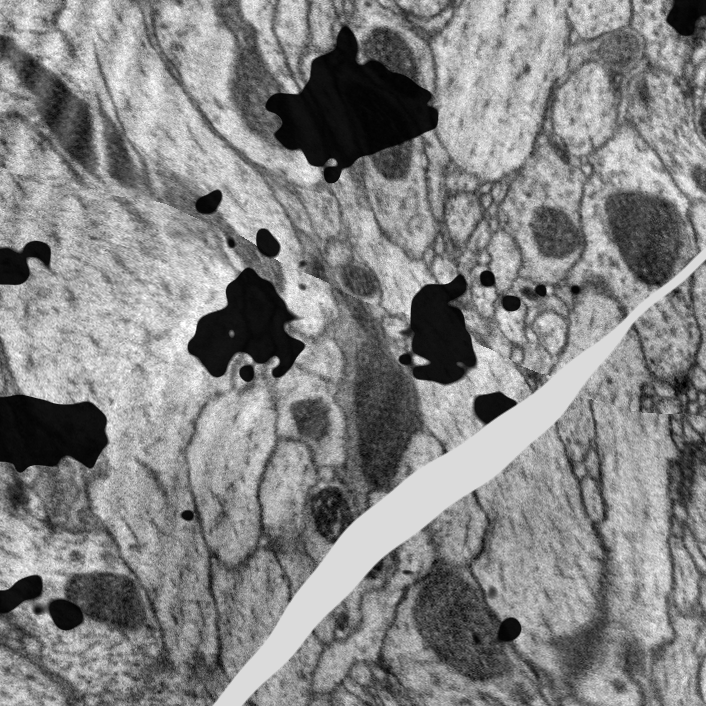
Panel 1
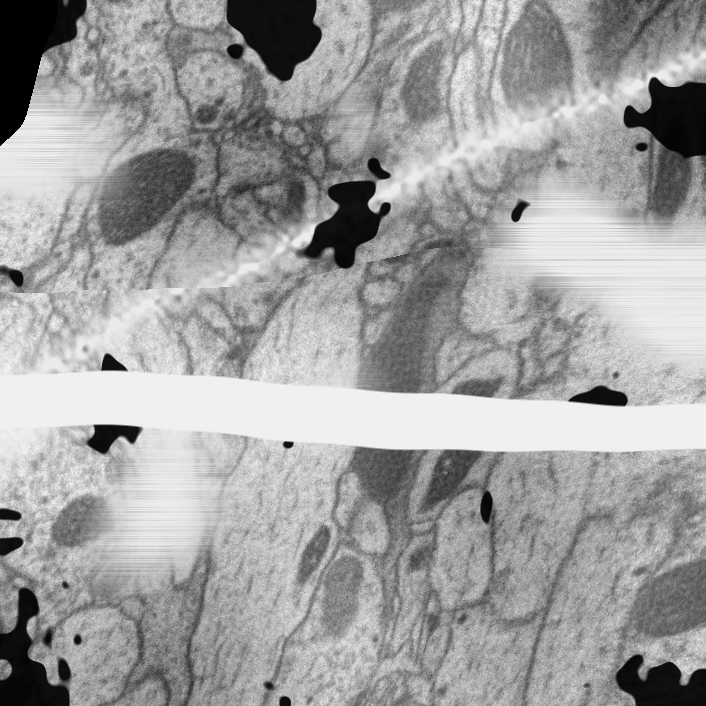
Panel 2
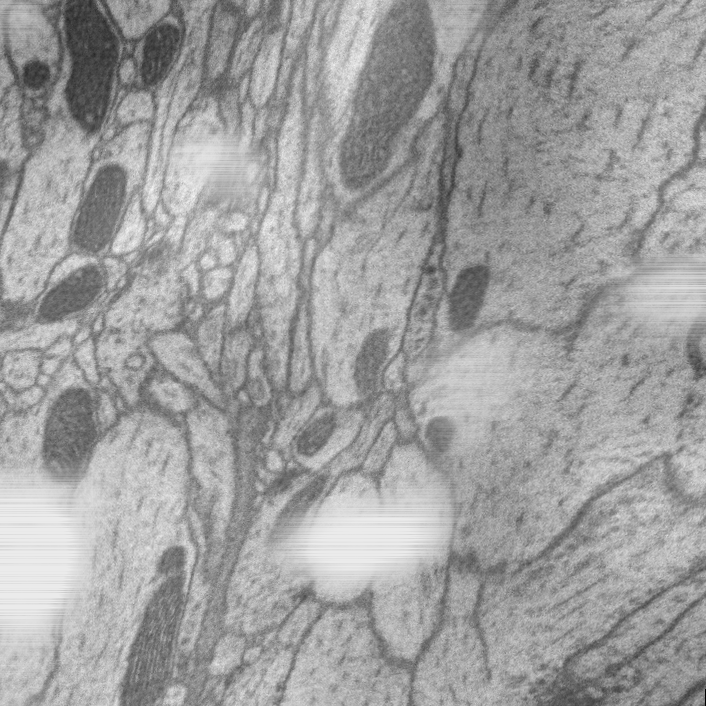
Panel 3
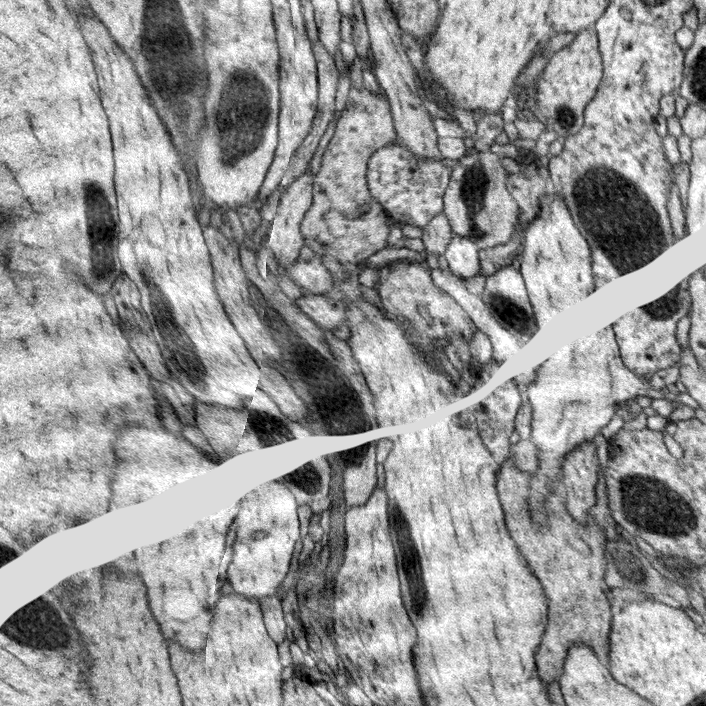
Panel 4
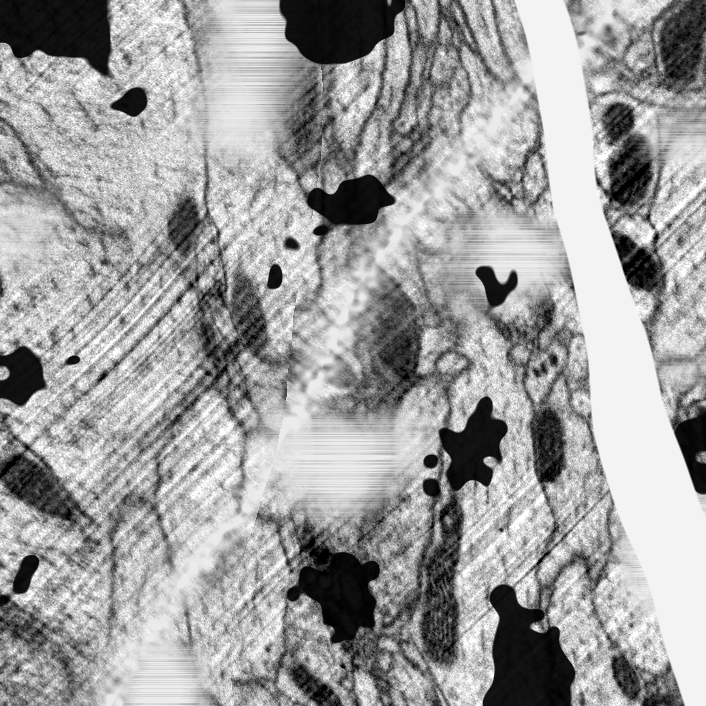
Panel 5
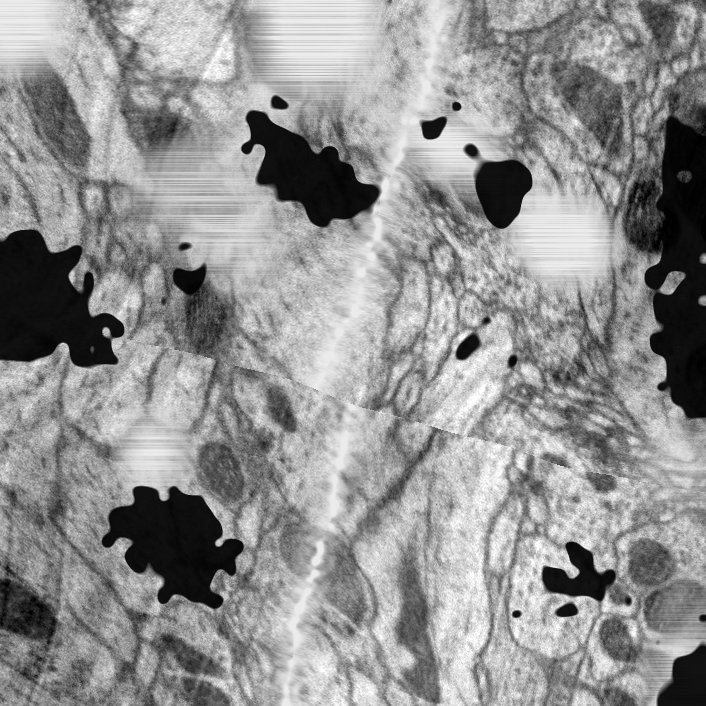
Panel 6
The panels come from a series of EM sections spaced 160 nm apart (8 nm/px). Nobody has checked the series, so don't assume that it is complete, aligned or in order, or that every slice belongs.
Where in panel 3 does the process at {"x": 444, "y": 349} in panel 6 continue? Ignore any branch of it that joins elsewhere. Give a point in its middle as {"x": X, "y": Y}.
{"x": 129, "y": 236}

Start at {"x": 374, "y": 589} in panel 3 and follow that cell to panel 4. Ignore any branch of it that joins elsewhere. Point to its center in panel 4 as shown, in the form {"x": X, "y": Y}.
{"x": 183, "y": 556}

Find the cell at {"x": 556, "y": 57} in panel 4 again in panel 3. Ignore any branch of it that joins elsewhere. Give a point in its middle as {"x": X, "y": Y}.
{"x": 32, "y": 46}

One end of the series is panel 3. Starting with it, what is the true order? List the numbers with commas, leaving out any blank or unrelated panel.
3, 5, 4, 2, 1, 6

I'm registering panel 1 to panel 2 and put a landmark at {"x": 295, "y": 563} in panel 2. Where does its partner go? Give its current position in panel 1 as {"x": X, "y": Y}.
{"x": 528, "y": 584}

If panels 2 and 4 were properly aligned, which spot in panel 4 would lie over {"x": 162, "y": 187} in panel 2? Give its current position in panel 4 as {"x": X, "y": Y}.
{"x": 591, "y": 217}

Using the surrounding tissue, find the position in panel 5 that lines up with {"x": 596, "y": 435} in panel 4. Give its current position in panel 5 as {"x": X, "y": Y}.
{"x": 690, "y": 370}

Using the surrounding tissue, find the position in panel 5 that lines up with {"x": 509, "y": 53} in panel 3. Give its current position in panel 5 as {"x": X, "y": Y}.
{"x": 158, "y": 32}

